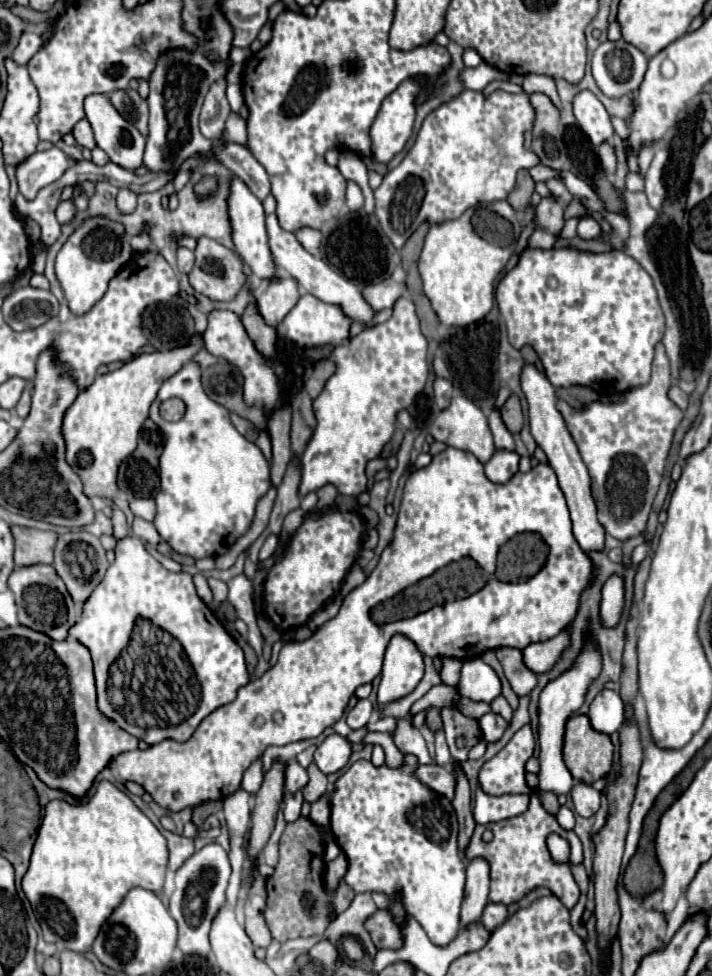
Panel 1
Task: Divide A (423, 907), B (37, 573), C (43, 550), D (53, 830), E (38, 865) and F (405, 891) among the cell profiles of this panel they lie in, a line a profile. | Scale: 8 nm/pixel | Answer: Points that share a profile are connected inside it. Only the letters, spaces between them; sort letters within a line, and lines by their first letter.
A F
B
C
D E

